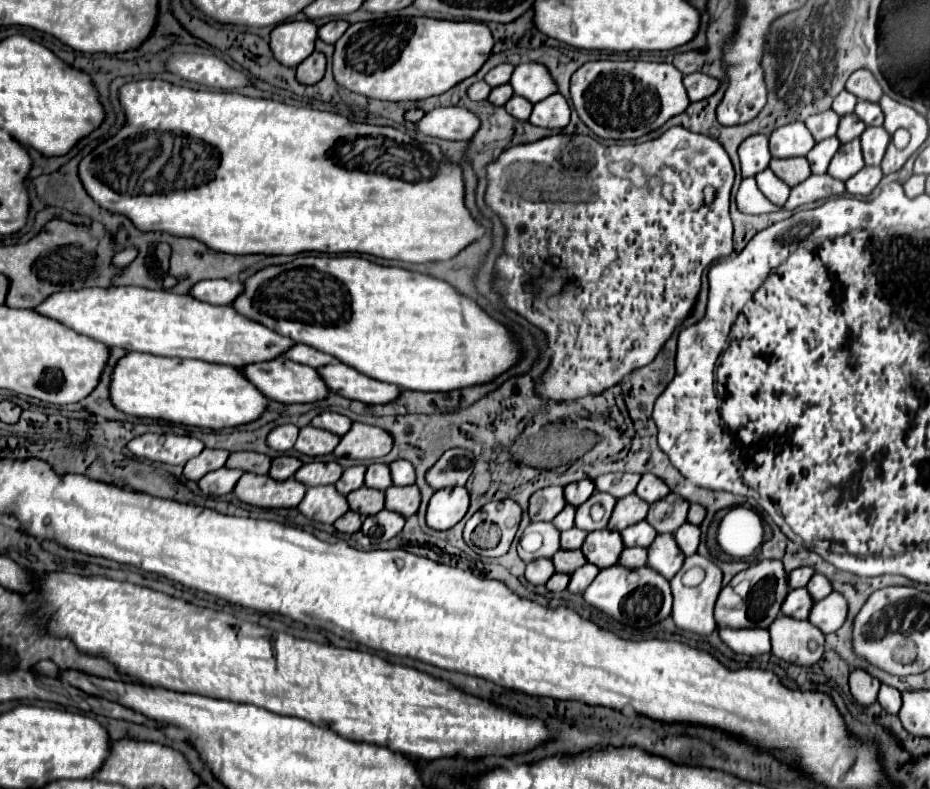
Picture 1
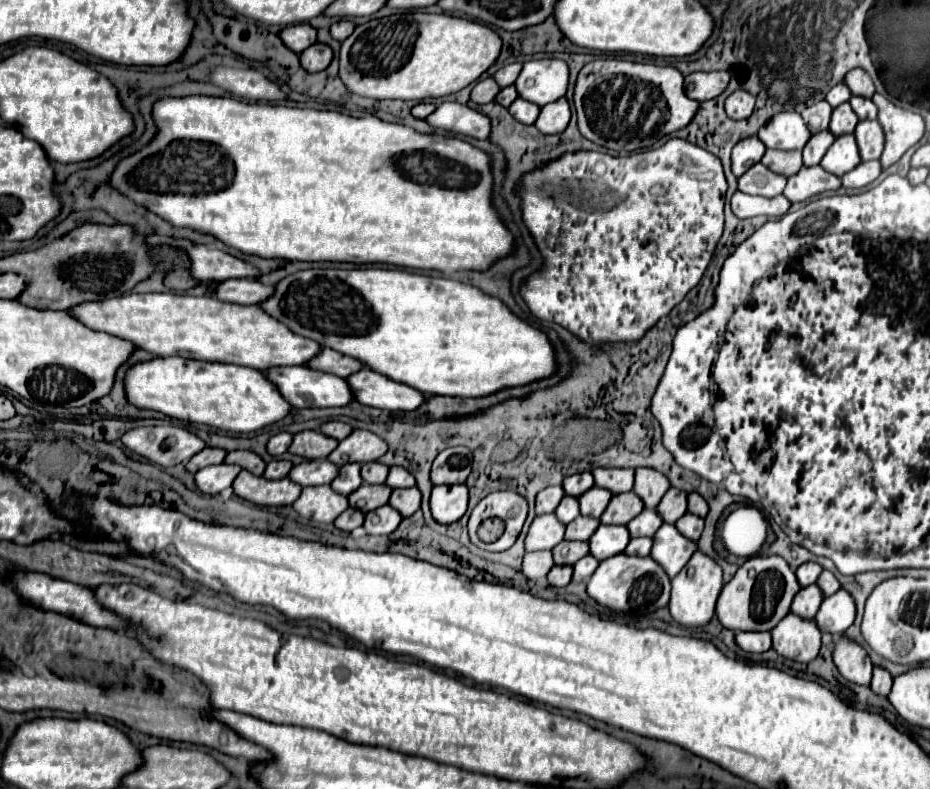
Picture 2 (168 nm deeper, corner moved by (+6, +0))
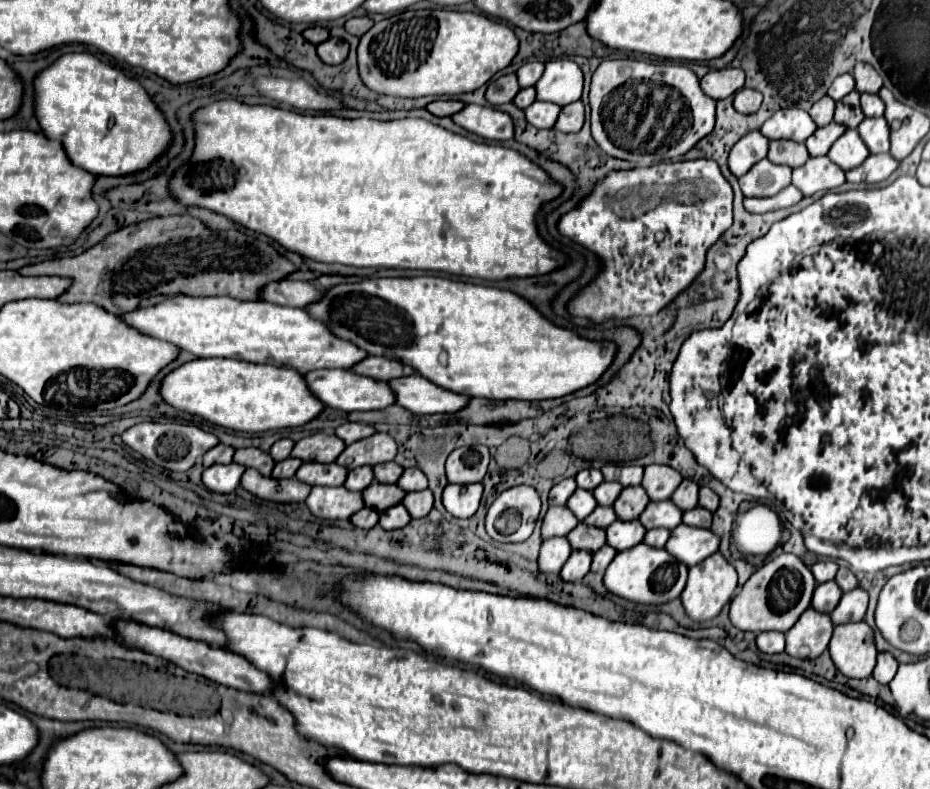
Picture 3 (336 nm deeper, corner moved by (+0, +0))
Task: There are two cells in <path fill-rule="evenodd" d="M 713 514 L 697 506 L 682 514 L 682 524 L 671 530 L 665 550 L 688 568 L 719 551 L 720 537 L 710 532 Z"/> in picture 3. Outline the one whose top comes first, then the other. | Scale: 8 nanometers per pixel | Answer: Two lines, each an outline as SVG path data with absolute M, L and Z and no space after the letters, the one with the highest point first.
M697 506L686 510L682 514L682 523L687 524L687 526L696 526L697 528L711 529L713 514L710 510L702 508L702 506Z
M682 523L671 530L664 548L688 568L692 568L719 551L719 547L720 537L710 532L710 529Z

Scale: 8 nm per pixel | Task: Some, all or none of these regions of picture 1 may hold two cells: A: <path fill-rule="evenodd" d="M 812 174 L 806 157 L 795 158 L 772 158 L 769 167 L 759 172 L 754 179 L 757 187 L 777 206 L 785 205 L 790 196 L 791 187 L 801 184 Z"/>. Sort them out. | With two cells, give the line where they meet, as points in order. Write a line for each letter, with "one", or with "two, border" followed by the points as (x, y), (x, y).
A: two, border (767, 167), (779, 177), (790, 187)

